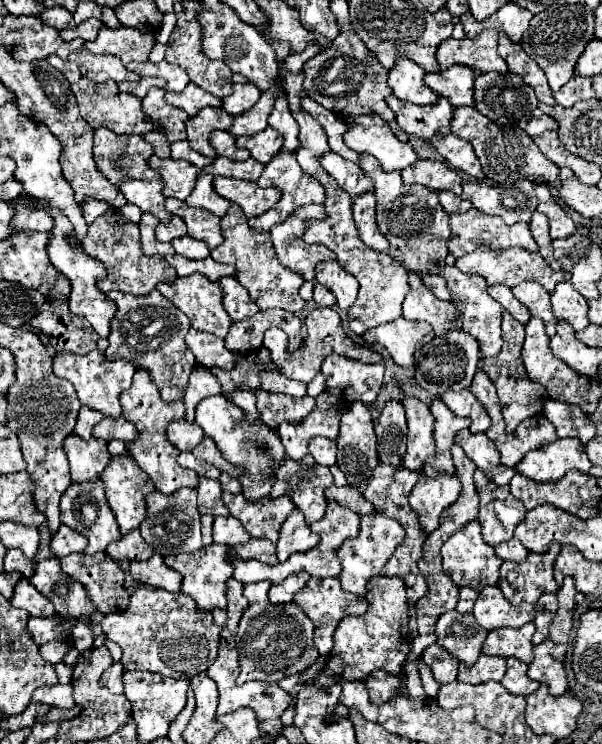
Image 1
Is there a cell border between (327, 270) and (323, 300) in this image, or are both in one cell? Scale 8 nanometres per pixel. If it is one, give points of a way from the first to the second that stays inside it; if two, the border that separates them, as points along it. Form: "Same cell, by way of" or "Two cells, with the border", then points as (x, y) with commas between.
Two cells, with the border (315, 282), (321, 283), (322, 285), (324, 285), (324, 287), (327, 287), (330, 291), (332, 291), (332, 293), (336, 296), (337, 305)

